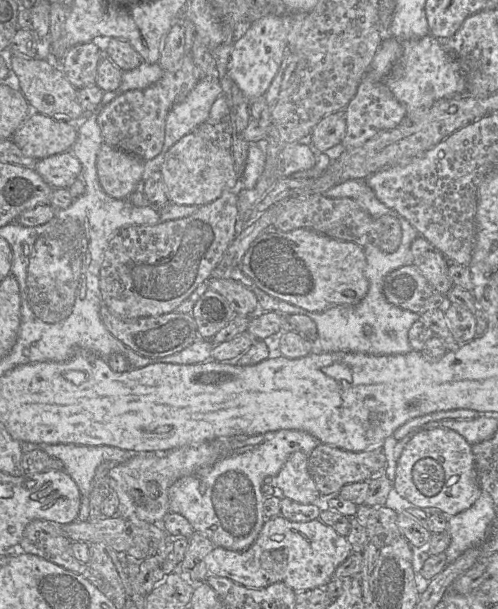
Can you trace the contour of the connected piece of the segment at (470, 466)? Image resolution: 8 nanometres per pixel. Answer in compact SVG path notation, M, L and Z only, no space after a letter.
M447 428L423 430L405 445L397 463L393 486L415 507L438 509L447 517L469 509L482 491L471 445L457 432Z

